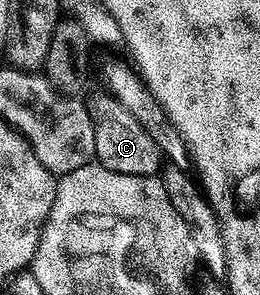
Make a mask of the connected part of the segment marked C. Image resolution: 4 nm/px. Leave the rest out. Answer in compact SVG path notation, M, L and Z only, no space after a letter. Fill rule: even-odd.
M110 93L95 95L86 100L87 112L93 121L95 159L113 173L158 176L163 163L163 151L159 143L147 132L147 127L130 111L128 104Z

